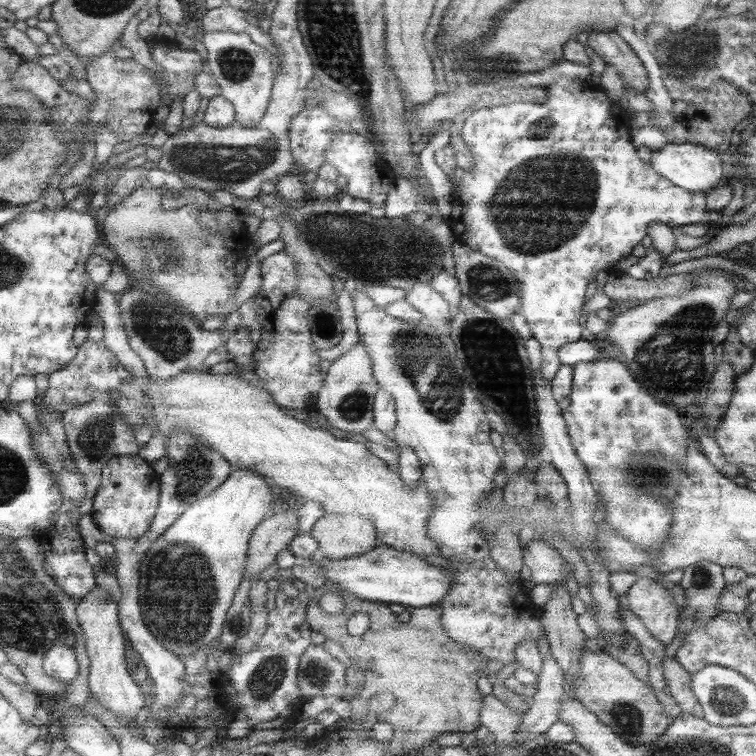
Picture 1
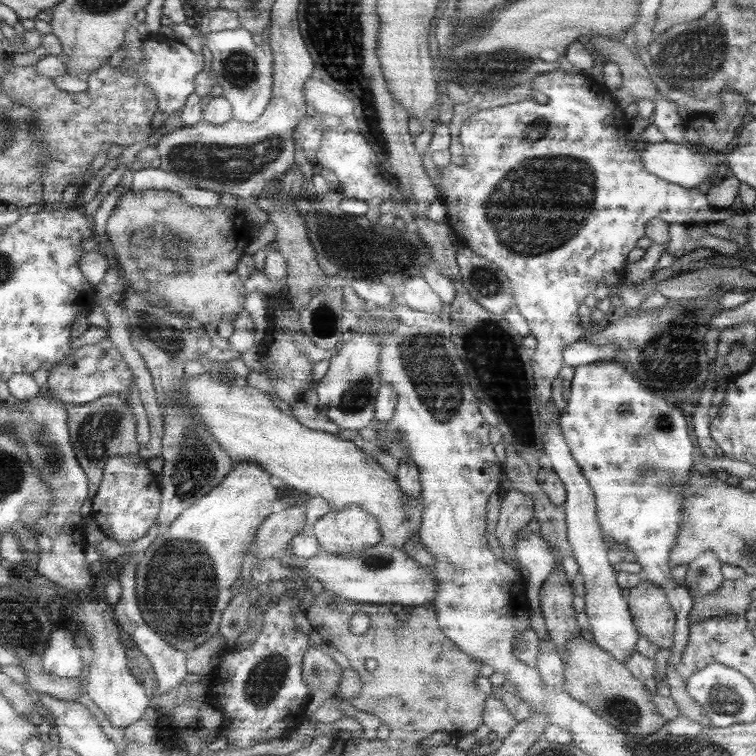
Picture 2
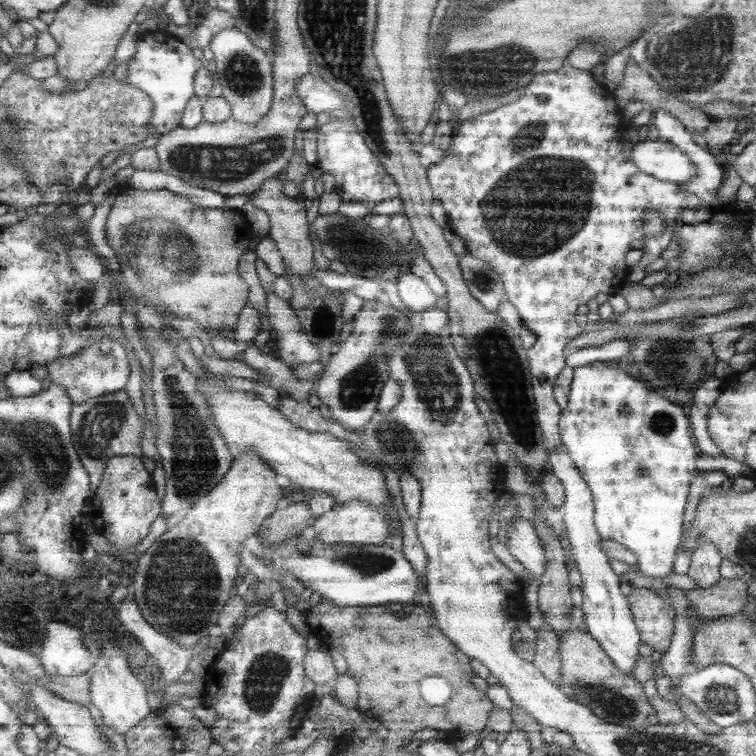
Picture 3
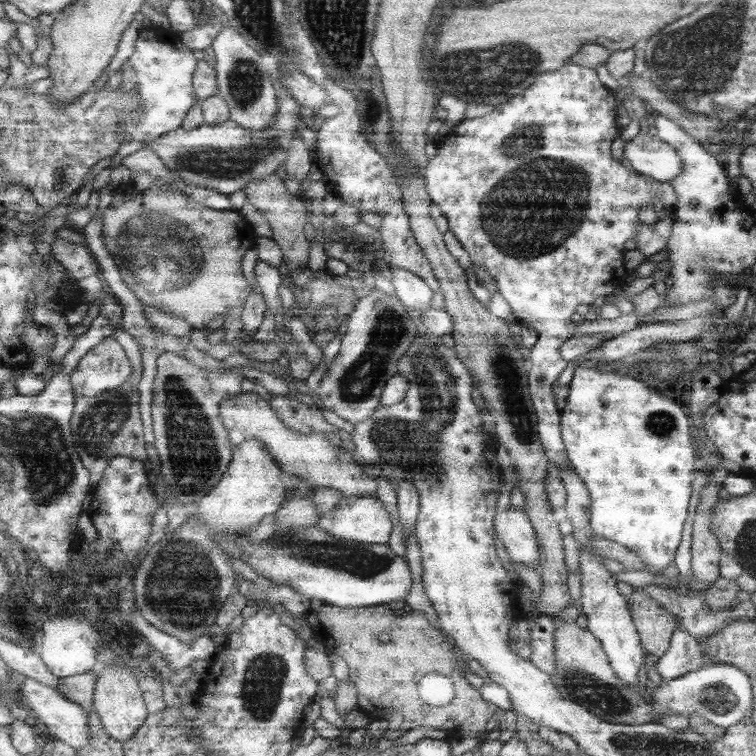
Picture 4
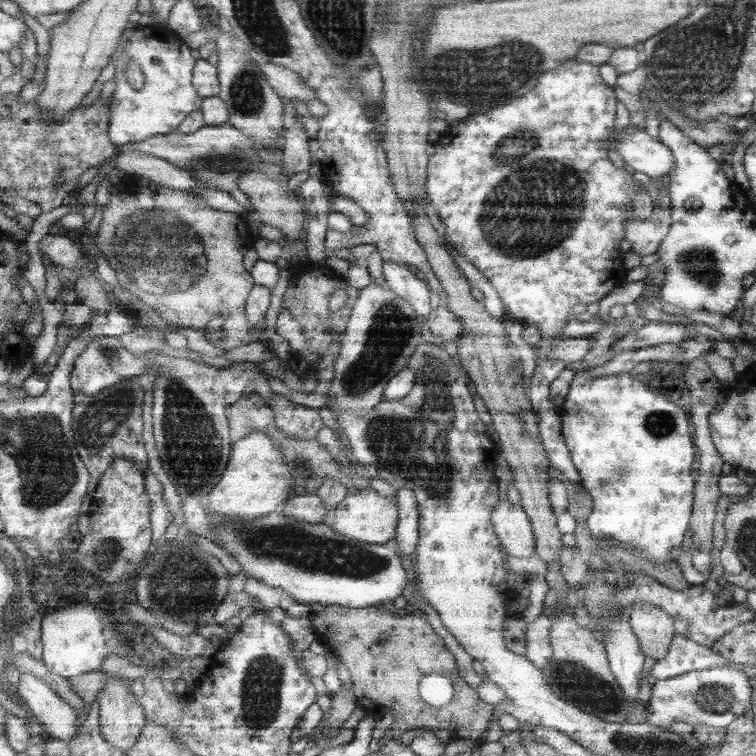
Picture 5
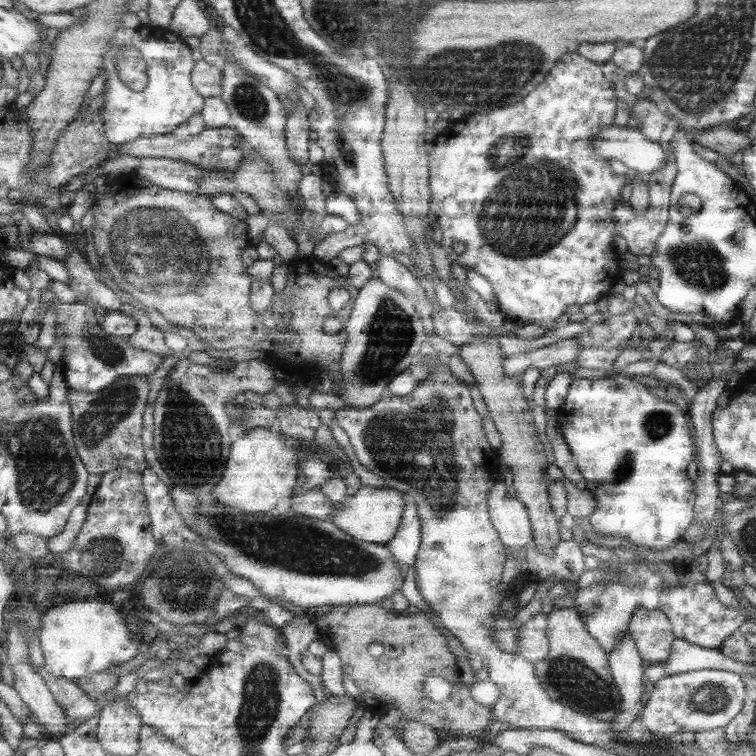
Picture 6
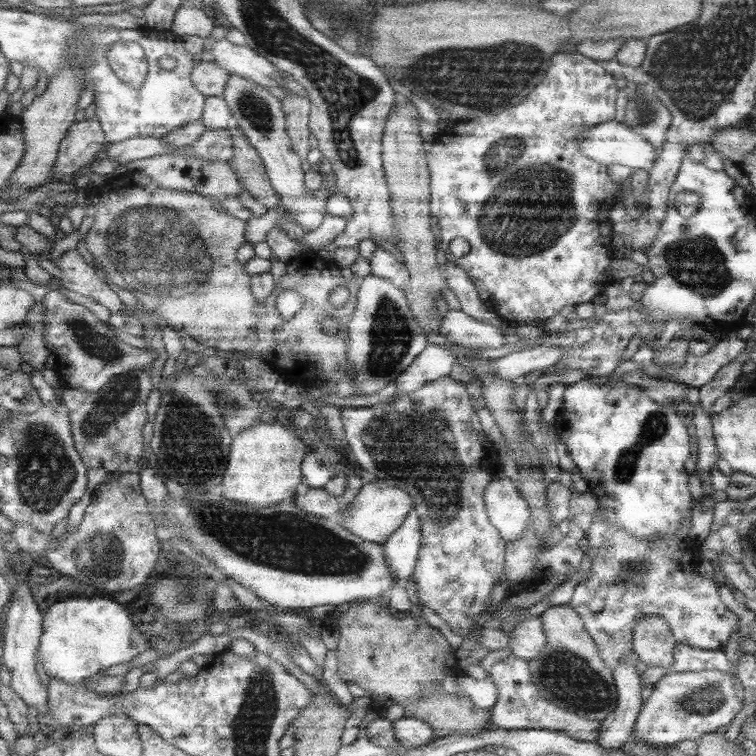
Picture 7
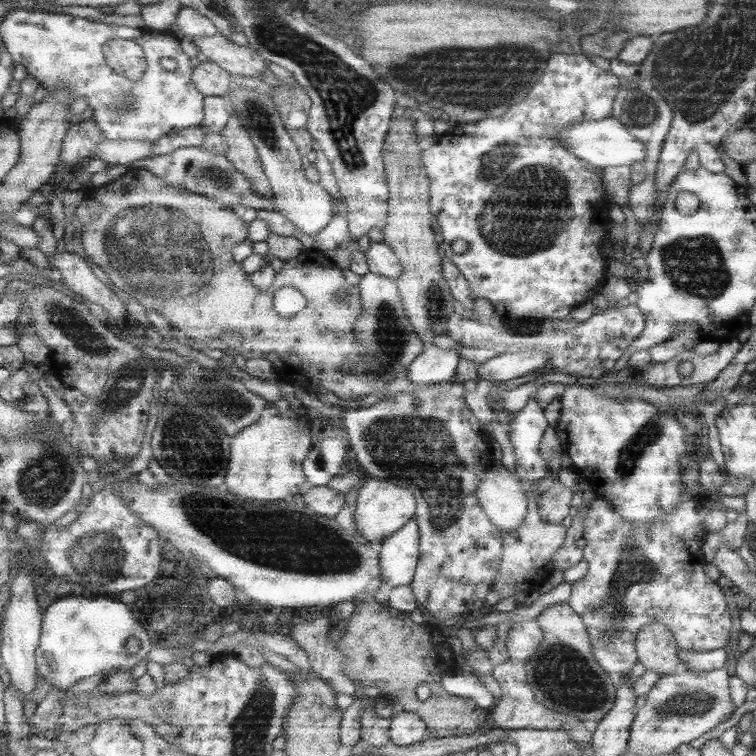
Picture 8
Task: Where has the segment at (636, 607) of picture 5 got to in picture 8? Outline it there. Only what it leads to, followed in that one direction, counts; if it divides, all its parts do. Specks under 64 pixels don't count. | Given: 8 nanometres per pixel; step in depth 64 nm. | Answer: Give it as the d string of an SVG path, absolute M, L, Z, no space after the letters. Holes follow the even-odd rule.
M659 623L639 629L634 641L635 660L645 668L661 675L676 674L681 665L677 660L678 648L665 626Z

